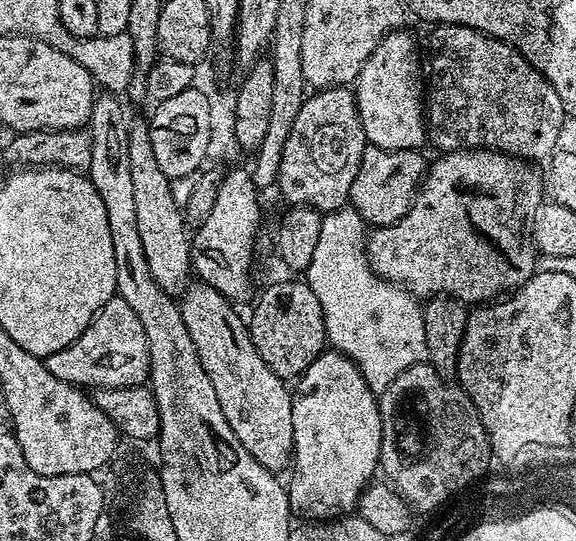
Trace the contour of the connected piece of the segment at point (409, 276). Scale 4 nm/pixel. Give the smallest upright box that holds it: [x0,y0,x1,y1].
[366,149,544,305]

